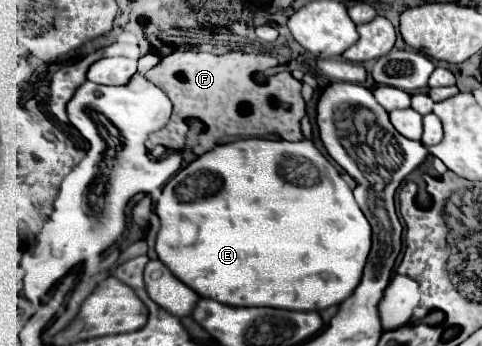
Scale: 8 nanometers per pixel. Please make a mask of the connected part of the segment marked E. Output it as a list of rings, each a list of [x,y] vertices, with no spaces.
[[[244,138],[230,144],[220,144],[214,150],[198,156],[186,168],[176,172],[162,190],[160,200],[156,202],[156,214],[160,218],[160,232],[156,236],[156,256],[162,260],[176,278],[186,286],[198,292],[202,298],[212,298],[226,302],[228,306],[270,307],[284,310],[324,310],[344,302],[362,280],[362,270],[370,252],[370,224],[358,208],[350,186],[340,178],[338,170],[320,154],[320,150],[310,140],[302,142],[282,142],[282,140],[264,140],[264,138]]]

